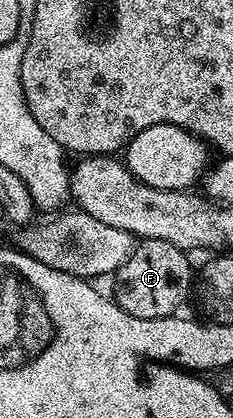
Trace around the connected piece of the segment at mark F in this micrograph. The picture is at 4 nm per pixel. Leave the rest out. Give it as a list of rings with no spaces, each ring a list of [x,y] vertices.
[[[143,239],[134,251],[112,275],[114,291],[112,298],[132,317],[145,319],[169,319],[186,299],[190,287],[190,259],[187,252],[181,251],[168,241]]]

